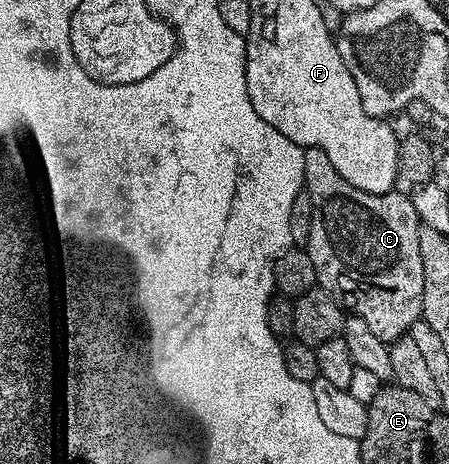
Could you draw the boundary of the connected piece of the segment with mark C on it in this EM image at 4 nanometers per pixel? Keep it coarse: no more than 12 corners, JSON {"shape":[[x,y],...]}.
{"shape":[[303,153],[317,285],[380,340],[424,310],[411,195]]}

